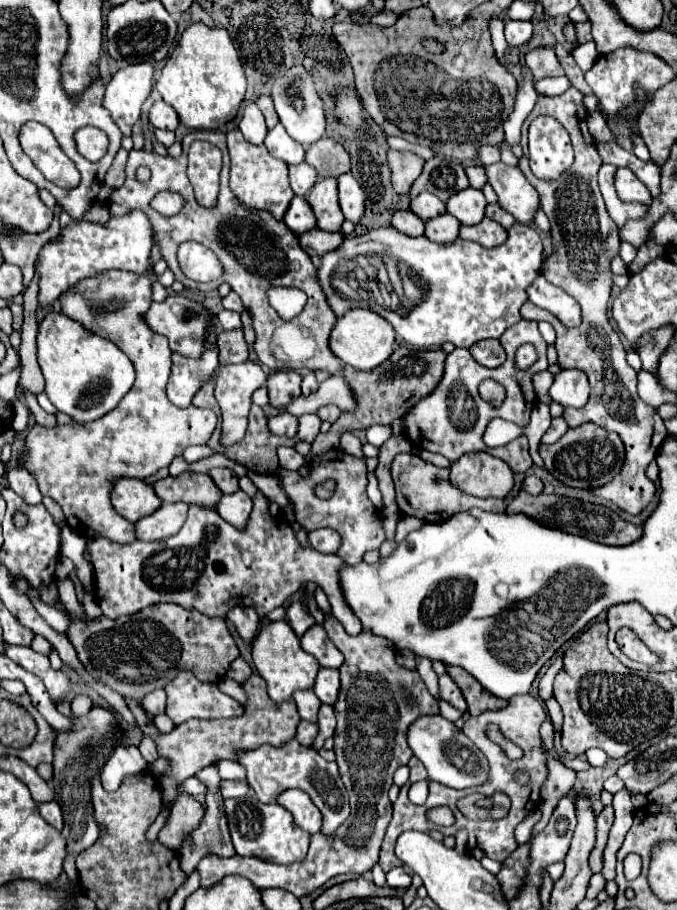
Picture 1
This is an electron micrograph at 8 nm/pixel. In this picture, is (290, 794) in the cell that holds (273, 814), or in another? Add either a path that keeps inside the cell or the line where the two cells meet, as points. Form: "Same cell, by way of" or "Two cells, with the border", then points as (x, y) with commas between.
Two cells, with the border (276, 802), (281, 804), (287, 811), (290, 811), (295, 823), (312, 836)

